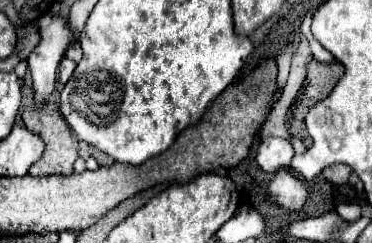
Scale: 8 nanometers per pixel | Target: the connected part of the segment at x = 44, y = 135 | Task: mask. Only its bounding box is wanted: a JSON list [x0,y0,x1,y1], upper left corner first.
[22,102,78,176]

